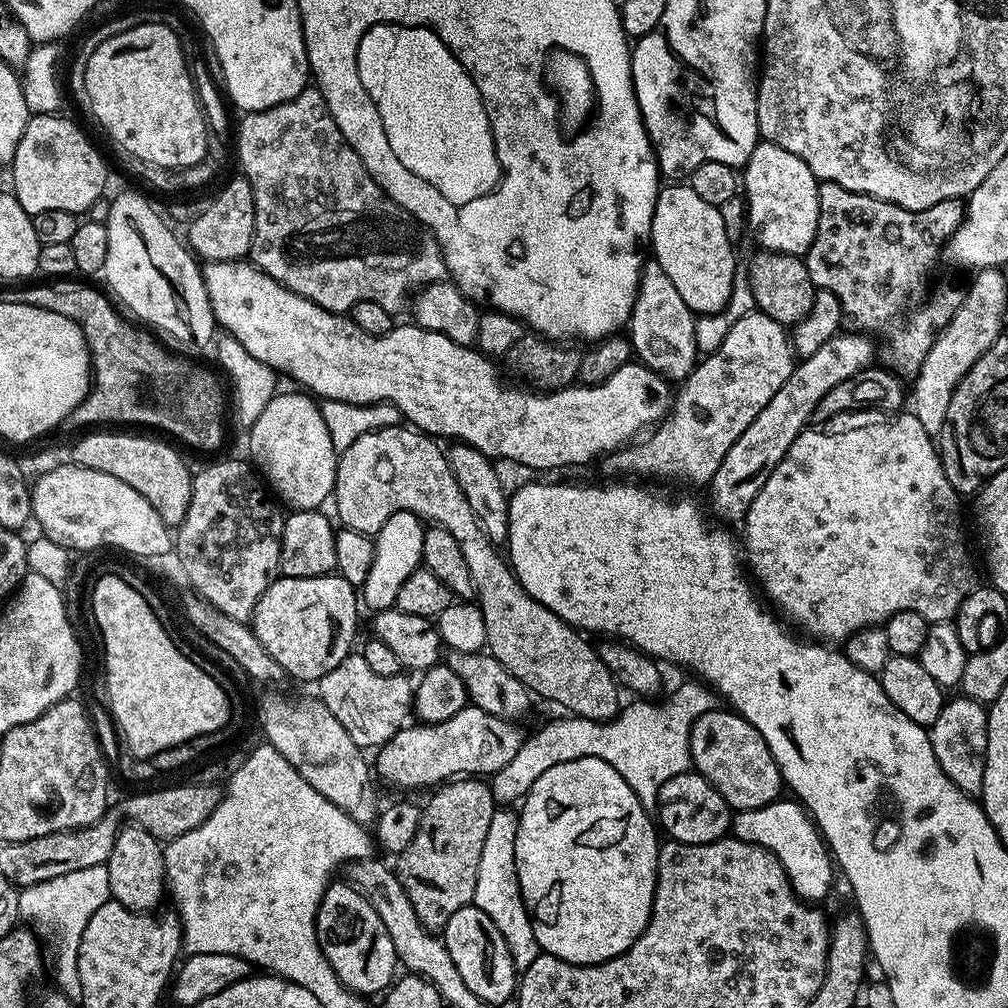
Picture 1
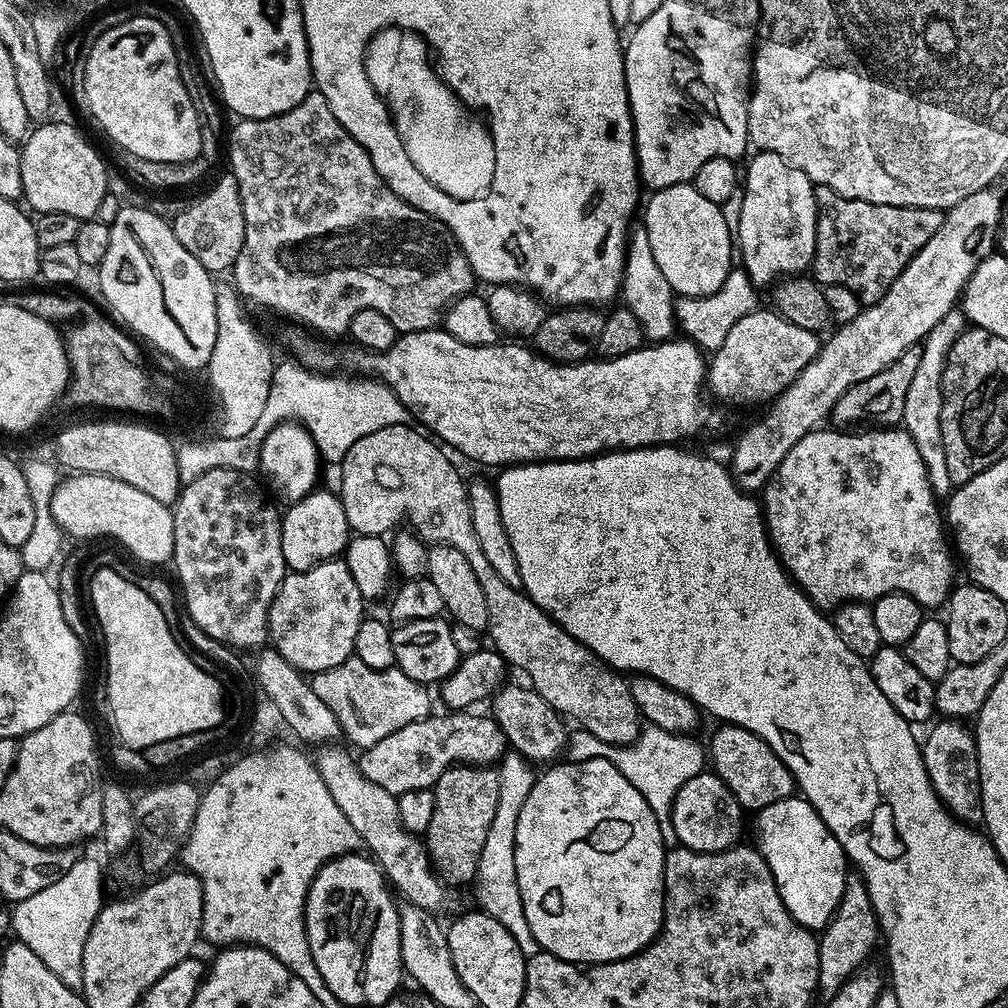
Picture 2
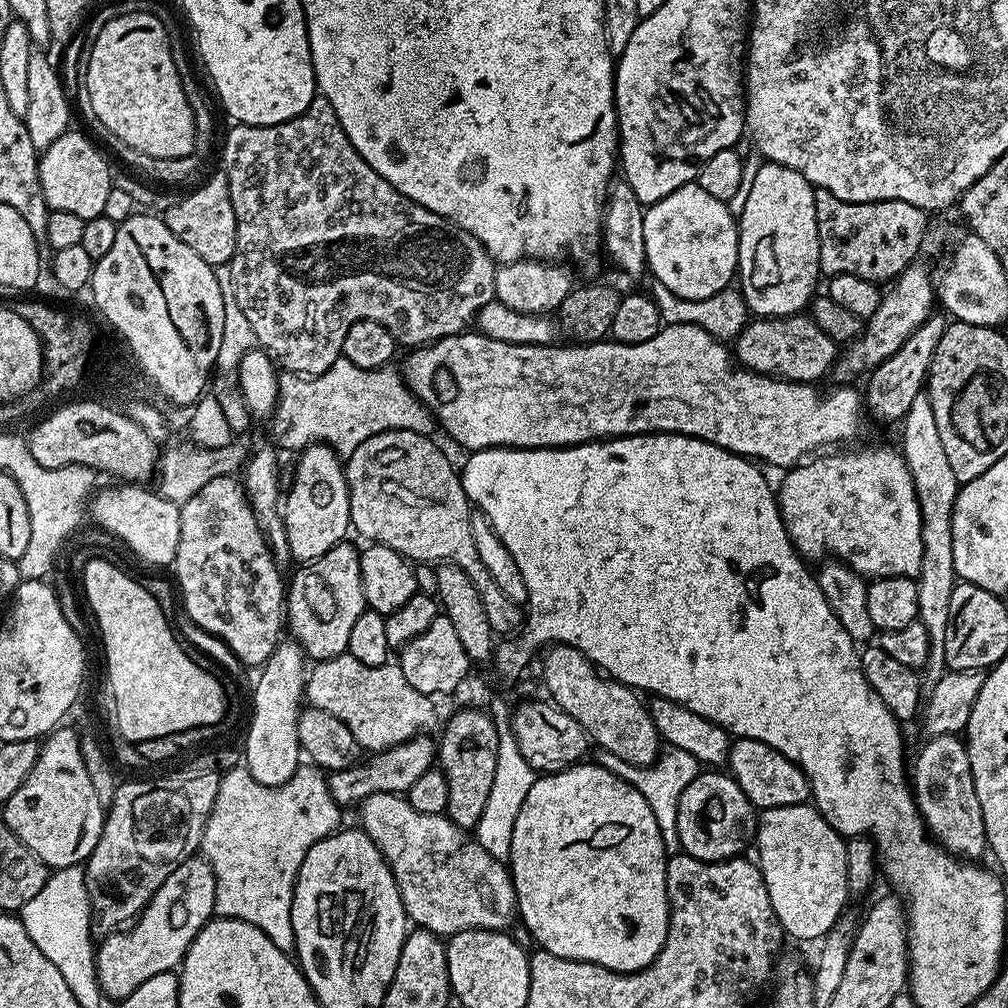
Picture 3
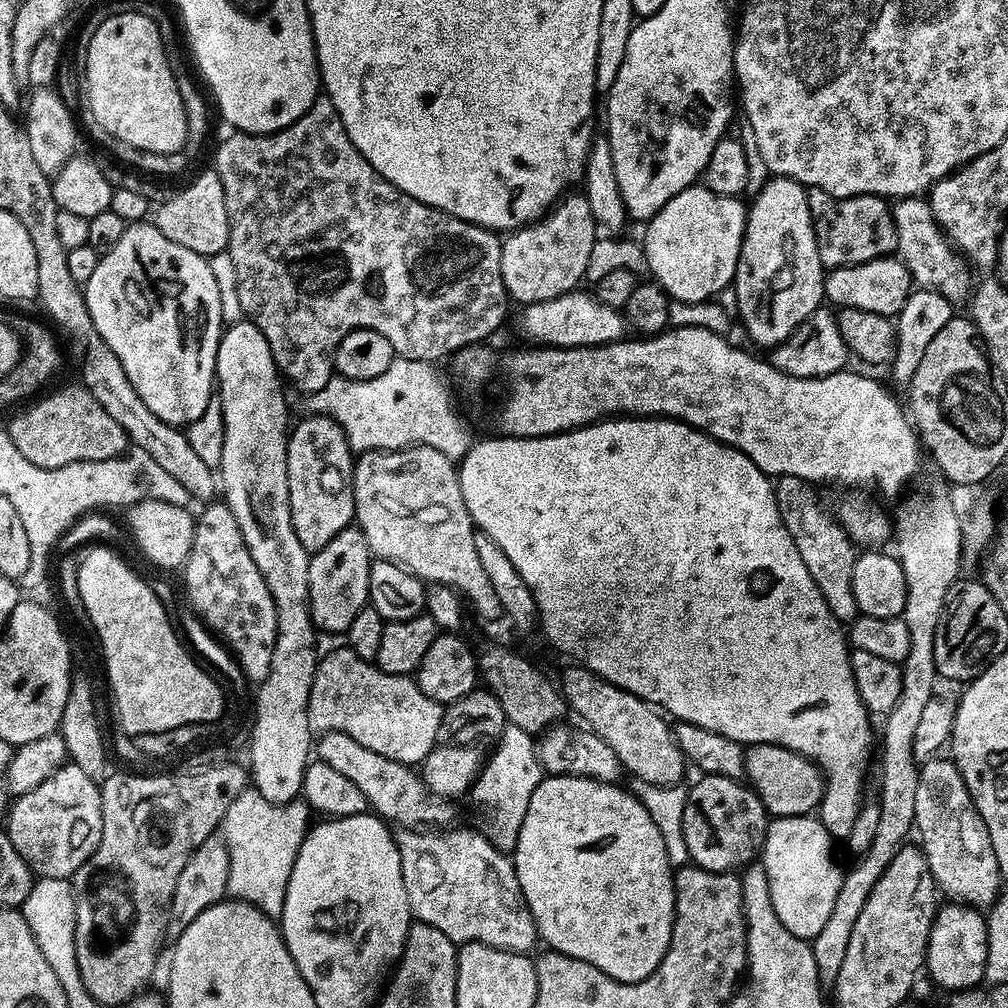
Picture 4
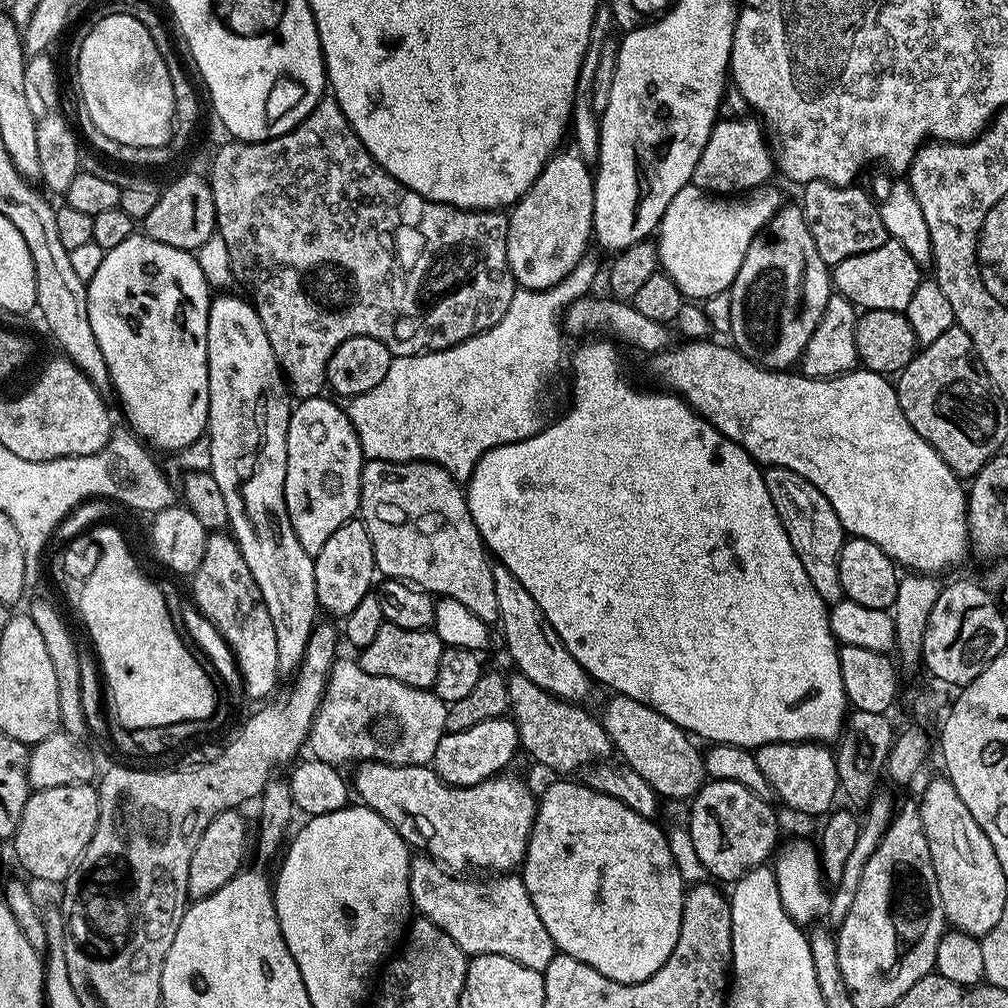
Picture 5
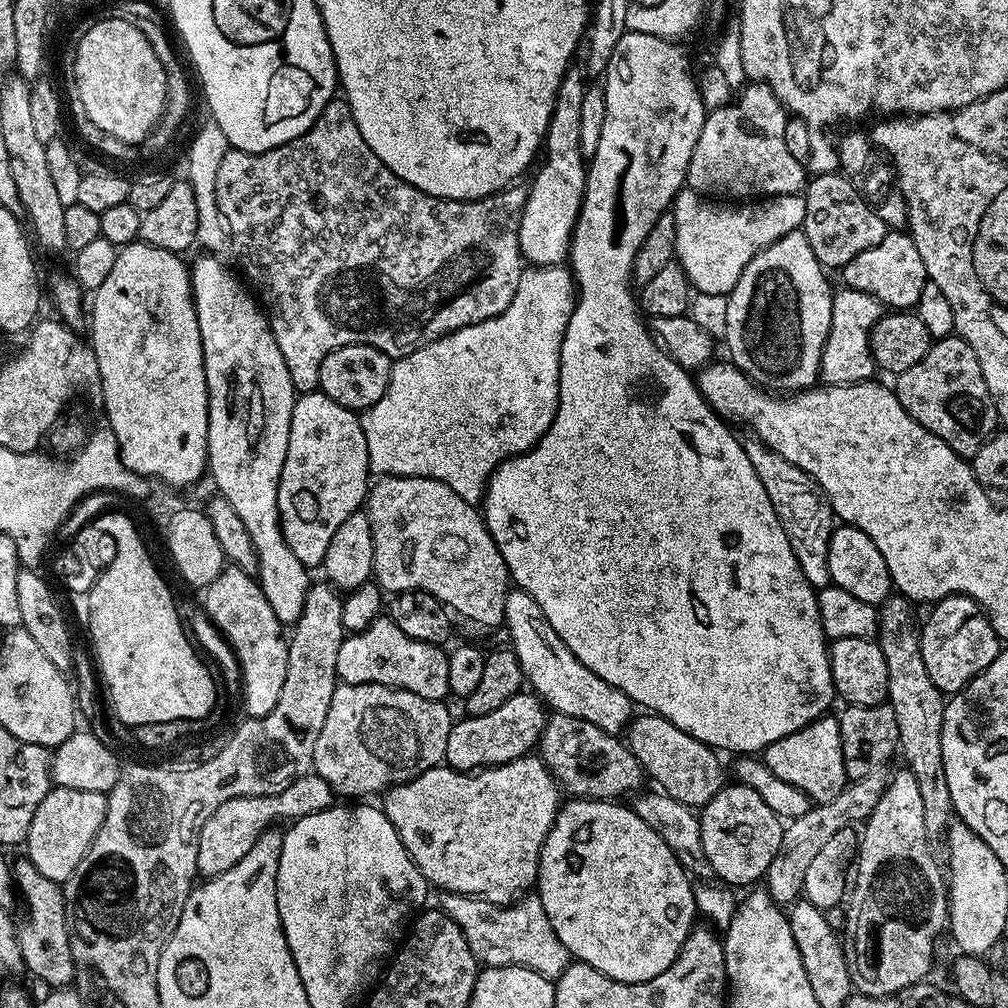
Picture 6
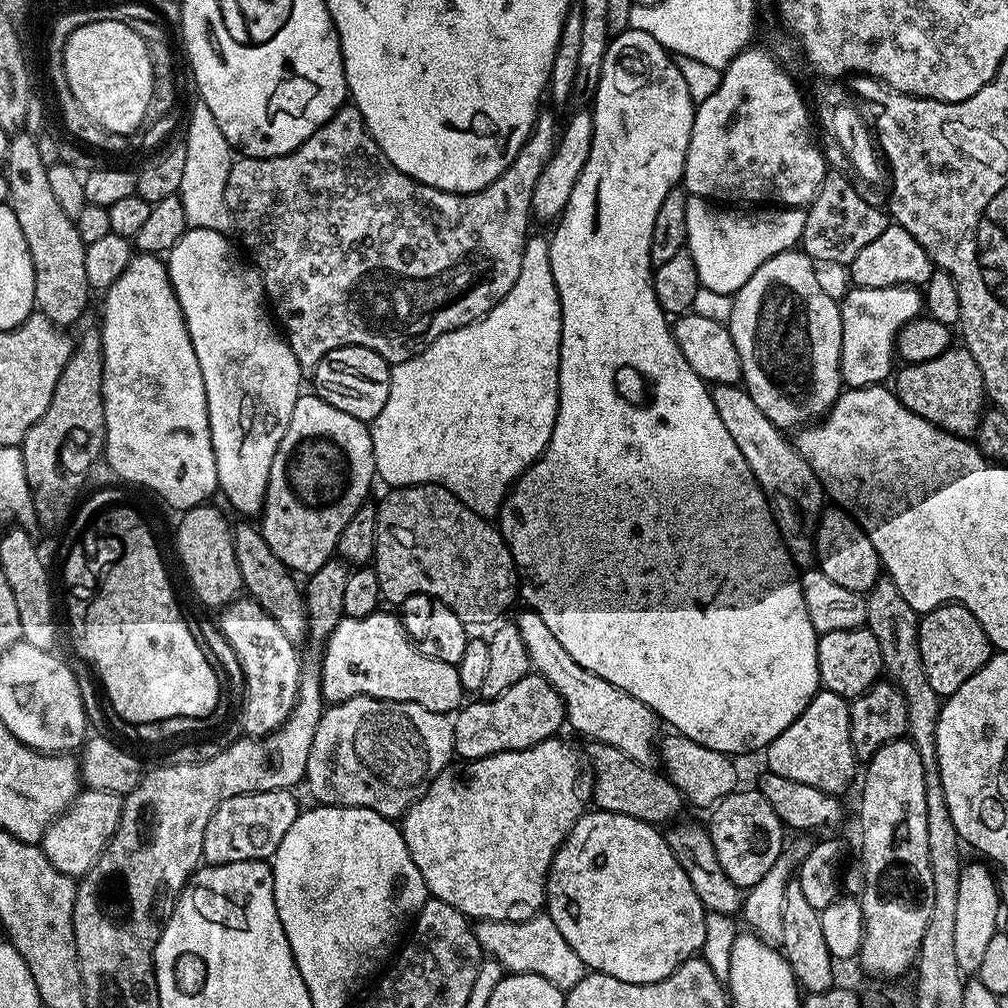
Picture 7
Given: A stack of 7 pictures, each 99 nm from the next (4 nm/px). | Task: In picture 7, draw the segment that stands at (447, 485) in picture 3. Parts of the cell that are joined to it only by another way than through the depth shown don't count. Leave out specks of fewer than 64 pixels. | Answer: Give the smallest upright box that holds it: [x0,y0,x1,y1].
[374,484,518,626]

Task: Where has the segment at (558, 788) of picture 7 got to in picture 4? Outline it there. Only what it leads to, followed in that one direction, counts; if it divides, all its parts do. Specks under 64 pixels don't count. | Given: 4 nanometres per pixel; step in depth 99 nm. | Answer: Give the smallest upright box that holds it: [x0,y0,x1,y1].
[314,733,456,829]

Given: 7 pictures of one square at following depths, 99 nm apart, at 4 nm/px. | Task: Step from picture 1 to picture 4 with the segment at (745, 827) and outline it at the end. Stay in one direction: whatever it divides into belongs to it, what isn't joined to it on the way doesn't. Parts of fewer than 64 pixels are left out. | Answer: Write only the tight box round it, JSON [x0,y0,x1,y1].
[762,815,844,942]

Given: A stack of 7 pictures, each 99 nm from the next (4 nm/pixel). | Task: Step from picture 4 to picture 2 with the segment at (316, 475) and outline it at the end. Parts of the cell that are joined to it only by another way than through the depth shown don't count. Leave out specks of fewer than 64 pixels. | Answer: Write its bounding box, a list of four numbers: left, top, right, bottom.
[282,490,350,572]

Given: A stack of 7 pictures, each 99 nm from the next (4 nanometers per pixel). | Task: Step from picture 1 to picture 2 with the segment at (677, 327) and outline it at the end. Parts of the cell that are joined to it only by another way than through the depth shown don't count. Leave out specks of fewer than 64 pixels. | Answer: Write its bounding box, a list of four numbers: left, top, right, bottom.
[621,224,676,342]

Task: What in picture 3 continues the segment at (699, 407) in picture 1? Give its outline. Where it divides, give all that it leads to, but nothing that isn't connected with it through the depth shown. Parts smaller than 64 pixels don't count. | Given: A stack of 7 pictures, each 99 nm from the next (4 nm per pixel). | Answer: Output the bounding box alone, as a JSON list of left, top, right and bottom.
[734,314,838,382]

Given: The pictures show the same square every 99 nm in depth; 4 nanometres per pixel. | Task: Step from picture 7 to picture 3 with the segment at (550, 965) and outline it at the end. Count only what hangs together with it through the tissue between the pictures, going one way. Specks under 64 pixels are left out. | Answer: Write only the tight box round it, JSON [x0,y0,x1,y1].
[358,792,518,938]

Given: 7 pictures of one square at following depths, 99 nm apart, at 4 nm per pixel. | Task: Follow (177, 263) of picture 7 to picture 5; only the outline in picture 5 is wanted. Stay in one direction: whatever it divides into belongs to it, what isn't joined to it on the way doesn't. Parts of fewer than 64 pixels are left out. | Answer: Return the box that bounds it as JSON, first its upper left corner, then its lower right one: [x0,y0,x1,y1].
[206,294,318,674]

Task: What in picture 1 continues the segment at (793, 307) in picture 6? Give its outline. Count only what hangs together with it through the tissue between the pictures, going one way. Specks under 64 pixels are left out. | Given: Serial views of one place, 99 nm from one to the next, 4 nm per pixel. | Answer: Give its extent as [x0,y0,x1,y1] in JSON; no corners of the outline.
[742,142,818,257]

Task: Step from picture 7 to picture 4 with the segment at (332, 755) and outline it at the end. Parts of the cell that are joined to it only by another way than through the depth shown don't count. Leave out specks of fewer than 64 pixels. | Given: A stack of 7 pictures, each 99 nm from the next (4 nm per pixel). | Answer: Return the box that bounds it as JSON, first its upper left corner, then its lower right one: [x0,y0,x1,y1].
[308,646,444,766]

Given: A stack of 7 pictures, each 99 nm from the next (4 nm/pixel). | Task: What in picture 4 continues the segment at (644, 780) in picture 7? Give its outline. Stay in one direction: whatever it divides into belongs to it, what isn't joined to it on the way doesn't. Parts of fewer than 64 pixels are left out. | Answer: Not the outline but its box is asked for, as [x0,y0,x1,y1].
[478,644,566,734]

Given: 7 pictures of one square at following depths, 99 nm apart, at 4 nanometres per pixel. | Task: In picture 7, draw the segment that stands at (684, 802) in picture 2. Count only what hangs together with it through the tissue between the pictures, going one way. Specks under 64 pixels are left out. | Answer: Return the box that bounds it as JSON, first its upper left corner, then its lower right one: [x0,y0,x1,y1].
[710,790,786,890]

